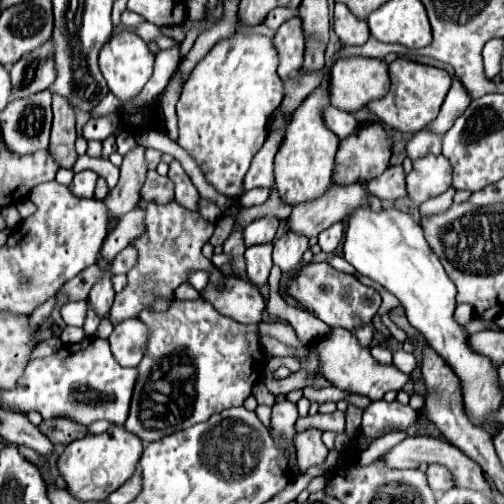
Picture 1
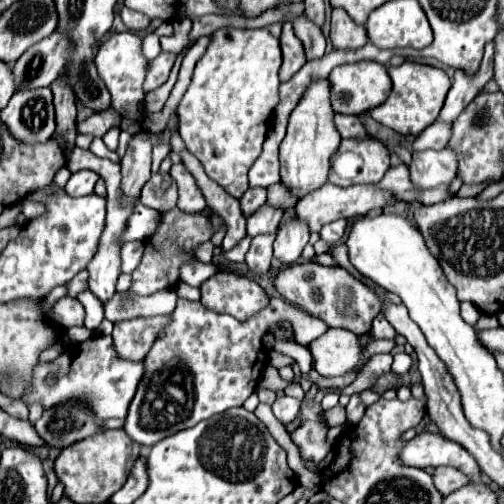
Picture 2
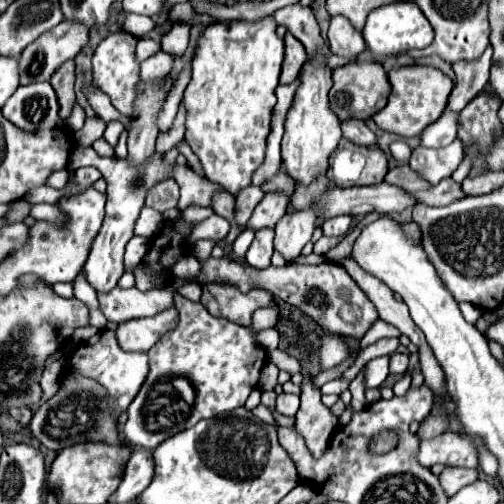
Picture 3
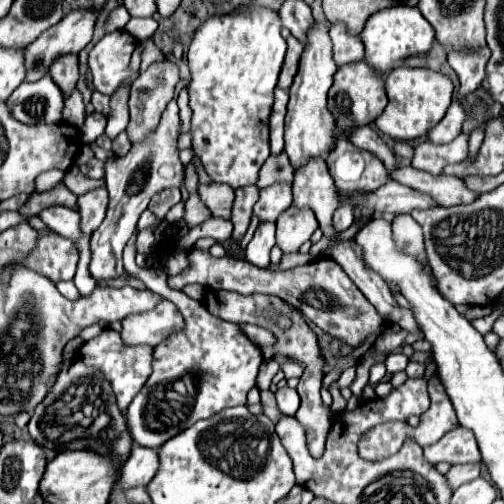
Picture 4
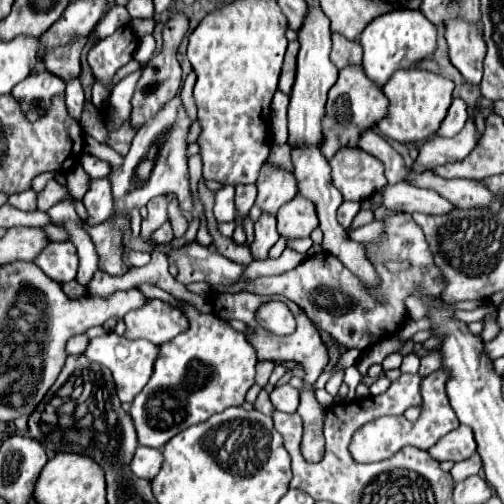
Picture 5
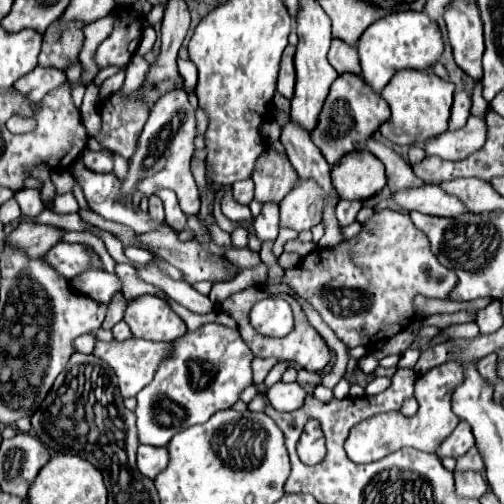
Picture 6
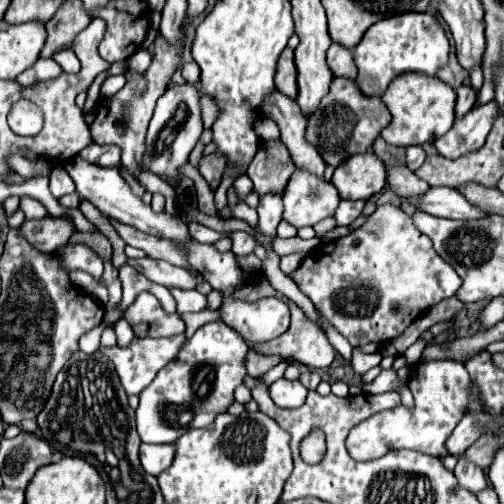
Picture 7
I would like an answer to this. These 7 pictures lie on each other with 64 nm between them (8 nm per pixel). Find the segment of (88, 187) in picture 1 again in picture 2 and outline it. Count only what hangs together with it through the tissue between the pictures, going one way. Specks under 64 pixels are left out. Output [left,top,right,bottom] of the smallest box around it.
[64,170,100,196]

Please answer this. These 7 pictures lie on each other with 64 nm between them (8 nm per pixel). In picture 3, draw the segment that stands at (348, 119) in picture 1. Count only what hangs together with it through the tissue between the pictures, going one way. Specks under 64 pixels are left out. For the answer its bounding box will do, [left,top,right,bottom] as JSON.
[342,120,376,146]

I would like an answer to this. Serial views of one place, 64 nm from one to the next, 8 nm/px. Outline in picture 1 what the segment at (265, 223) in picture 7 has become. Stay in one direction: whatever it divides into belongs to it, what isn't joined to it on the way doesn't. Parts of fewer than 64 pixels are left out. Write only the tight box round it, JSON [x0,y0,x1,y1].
[244,242,272,286]

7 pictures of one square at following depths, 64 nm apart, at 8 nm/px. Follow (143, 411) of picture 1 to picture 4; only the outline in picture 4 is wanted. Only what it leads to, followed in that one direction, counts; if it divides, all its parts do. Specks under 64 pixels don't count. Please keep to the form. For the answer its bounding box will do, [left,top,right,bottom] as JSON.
[124,229,262,450]

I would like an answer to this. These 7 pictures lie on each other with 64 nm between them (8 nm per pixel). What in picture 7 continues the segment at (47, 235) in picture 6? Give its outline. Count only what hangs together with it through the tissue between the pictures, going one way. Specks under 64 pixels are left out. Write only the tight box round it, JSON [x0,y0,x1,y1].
[20,216,76,252]

